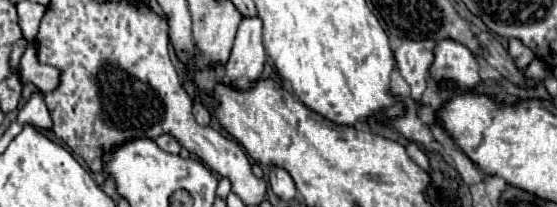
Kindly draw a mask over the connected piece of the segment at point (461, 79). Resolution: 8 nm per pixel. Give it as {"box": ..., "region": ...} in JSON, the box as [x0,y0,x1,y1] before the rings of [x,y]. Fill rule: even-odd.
{"box":[430,40,480,88],"region":[[[442,40],[434,50],[436,58],[430,68],[430,74],[436,82],[452,80],[462,88],[474,88],[480,82],[480,64],[478,58],[456,40]]]}

